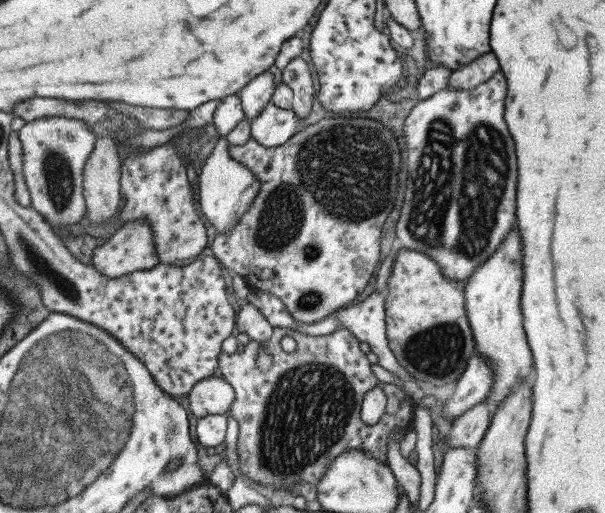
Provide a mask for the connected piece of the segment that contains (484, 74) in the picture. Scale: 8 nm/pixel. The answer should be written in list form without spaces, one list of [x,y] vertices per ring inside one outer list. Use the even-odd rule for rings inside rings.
[[[489,50],[487,53],[479,55],[475,60],[468,62],[467,65],[453,70],[447,76],[445,87],[470,89],[485,82],[497,71],[499,71],[497,57]]]

